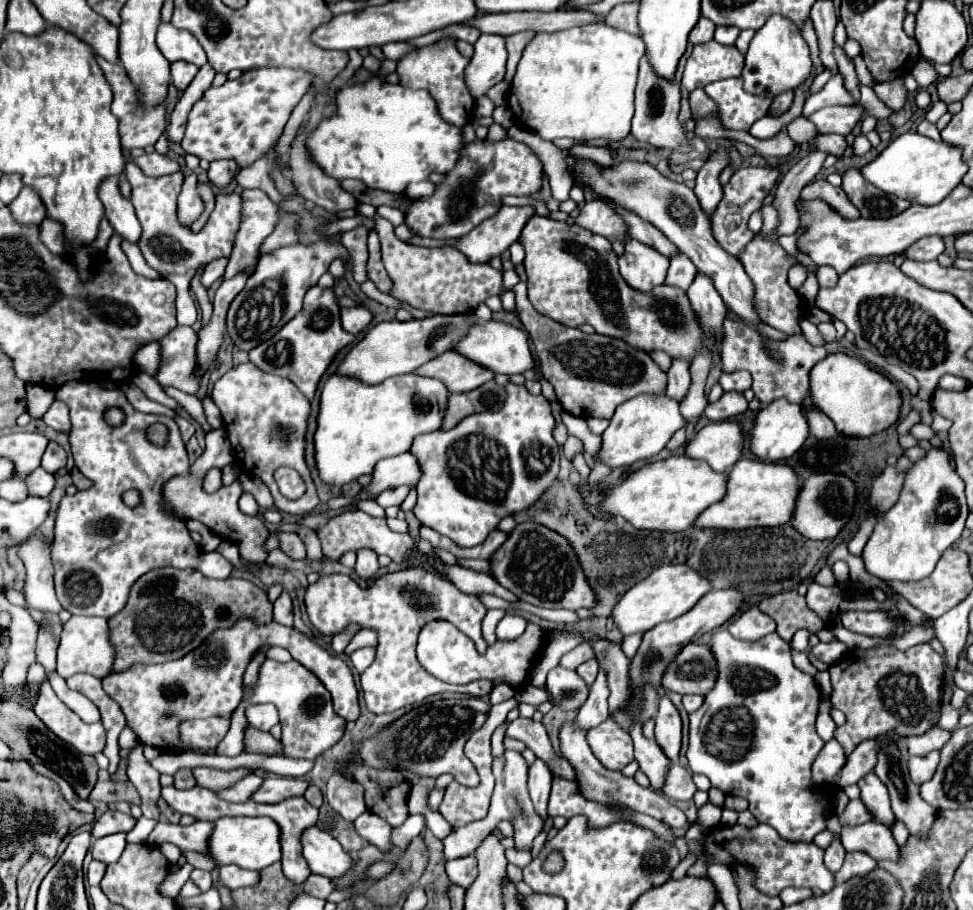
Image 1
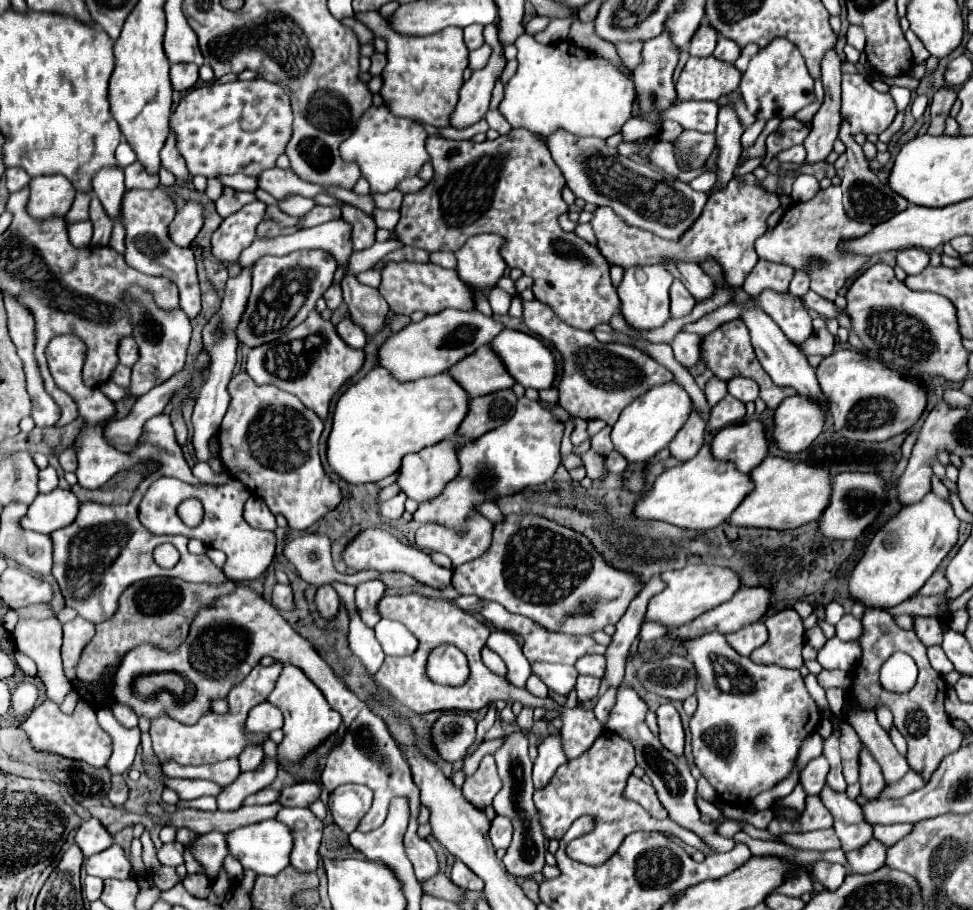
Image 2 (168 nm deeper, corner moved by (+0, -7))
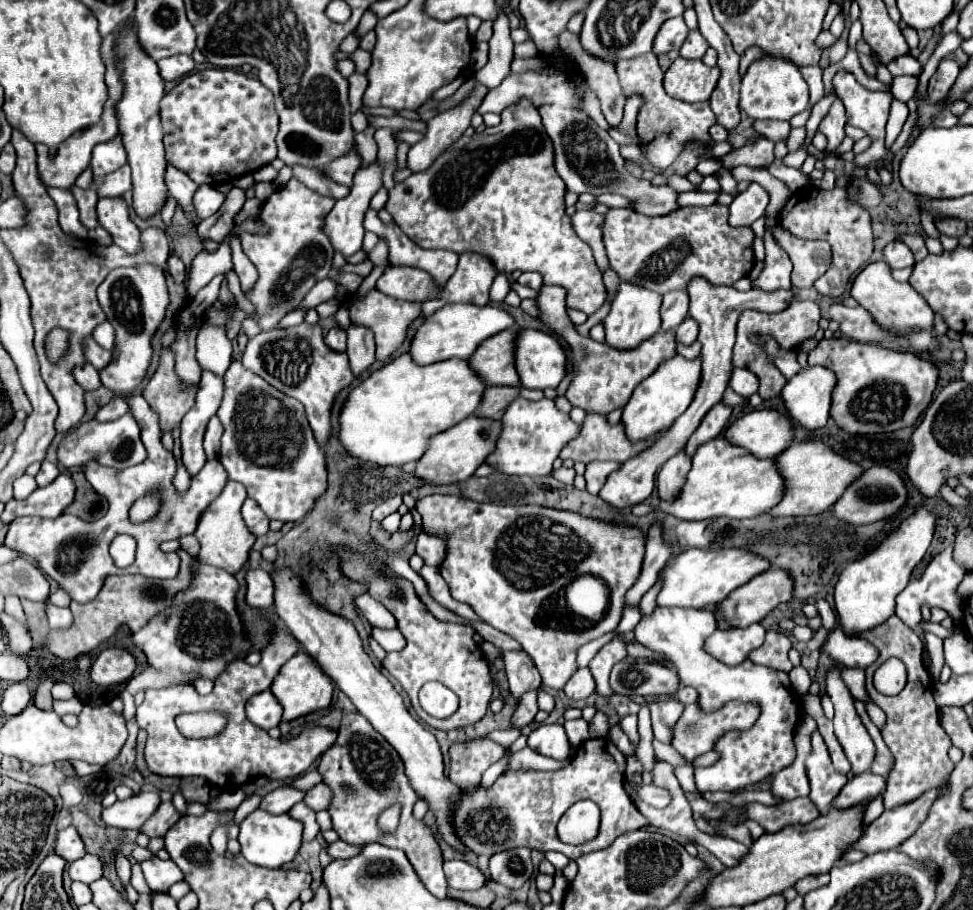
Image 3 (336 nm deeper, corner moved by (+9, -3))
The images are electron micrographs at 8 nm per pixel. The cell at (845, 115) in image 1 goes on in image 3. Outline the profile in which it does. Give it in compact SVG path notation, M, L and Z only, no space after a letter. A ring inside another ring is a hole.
M755 120L753 122L753 128L755 128L755 132L763 134L765 138L769 138L773 142L779 142L779 140L787 138L789 136L789 130L791 130L789 122L781 124L777 120Z

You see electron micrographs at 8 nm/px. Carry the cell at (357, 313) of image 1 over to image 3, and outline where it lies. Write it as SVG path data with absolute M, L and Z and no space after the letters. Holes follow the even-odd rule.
M331 328L329 334L325 336L325 344L329 348L333 348L335 352L345 352L345 346L347 346L347 332L341 330L341 328Z

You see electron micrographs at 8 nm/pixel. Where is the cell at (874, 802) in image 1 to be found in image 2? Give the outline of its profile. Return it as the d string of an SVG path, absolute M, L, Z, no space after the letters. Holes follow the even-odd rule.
M866 748L862 750L860 756L860 786L862 786L862 796L870 802L878 800L878 796L886 786L878 762L874 762L874 758L870 756L870 752L866 752Z

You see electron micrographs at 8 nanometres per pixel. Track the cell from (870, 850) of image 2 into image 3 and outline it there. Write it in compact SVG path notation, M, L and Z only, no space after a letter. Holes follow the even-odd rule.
M931 788L903 806L885 810L875 822L867 826L867 830L857 840L857 844L853 844L853 848L863 850L865 854L897 848L907 838L911 838L917 828L927 820L929 810L939 794L941 788Z

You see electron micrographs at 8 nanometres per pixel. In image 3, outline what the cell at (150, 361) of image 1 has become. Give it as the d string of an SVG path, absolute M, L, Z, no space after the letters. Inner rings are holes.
M105 320L101 322L95 330L93 330L93 338L97 340L99 346L103 346L105 350L113 350L113 340L115 340L115 332L113 332L113 326Z

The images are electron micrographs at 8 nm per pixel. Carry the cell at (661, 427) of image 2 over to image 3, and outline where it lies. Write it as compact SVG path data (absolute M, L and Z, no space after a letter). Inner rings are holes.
M675 354L673 358L661 362L659 368L635 388L631 400L623 408L621 420L625 424L627 436L631 440L643 440L663 428L669 428L693 402L699 382L701 382L701 356L687 360L681 354Z

